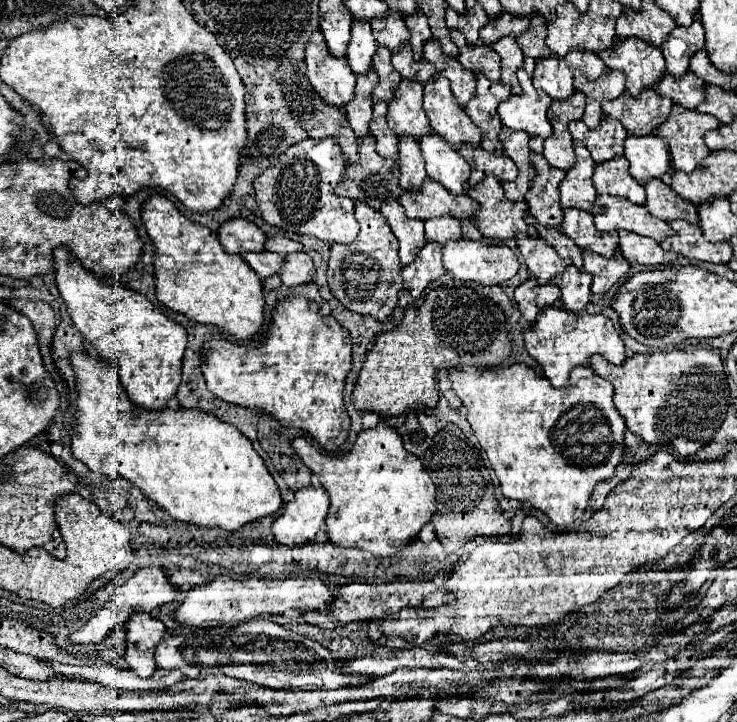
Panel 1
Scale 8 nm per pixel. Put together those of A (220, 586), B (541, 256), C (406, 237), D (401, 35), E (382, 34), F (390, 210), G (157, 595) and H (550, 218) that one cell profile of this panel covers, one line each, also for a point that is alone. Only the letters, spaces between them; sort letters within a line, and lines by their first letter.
A
B
C F
D E
G
H

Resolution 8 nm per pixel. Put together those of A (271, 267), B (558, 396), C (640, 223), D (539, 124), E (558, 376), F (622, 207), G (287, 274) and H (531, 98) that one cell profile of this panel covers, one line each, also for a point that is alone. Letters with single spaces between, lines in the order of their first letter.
A
B
C F
D H
E
G

